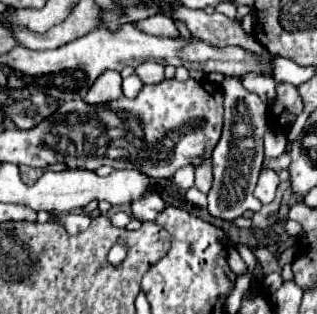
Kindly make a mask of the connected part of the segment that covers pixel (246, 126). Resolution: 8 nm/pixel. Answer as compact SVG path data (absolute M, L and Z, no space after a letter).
M225 77L221 83L223 91L223 131L221 139L213 149L213 187L207 195L209 213L213 217L233 221L241 217L241 209L251 209L257 213L263 205L253 197L257 177L263 163L263 135L267 127L267 103L257 95L247 91L237 77Z

